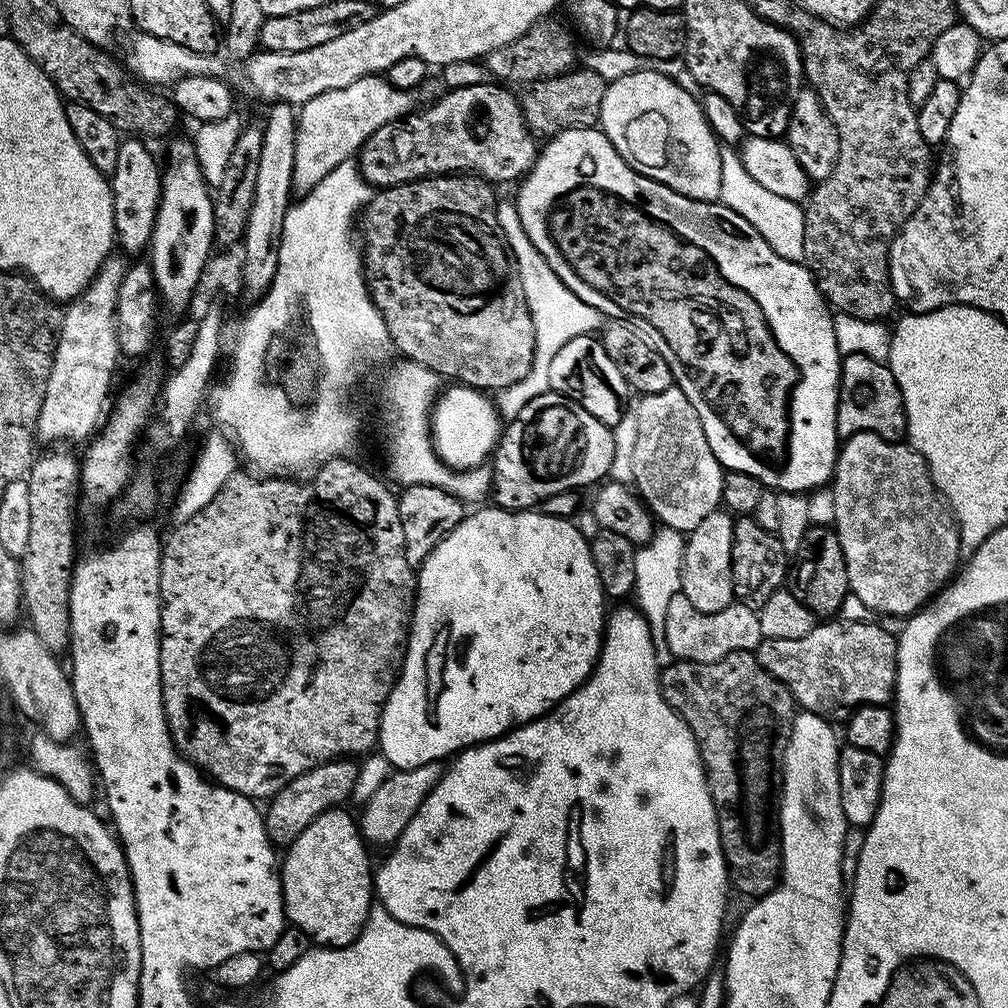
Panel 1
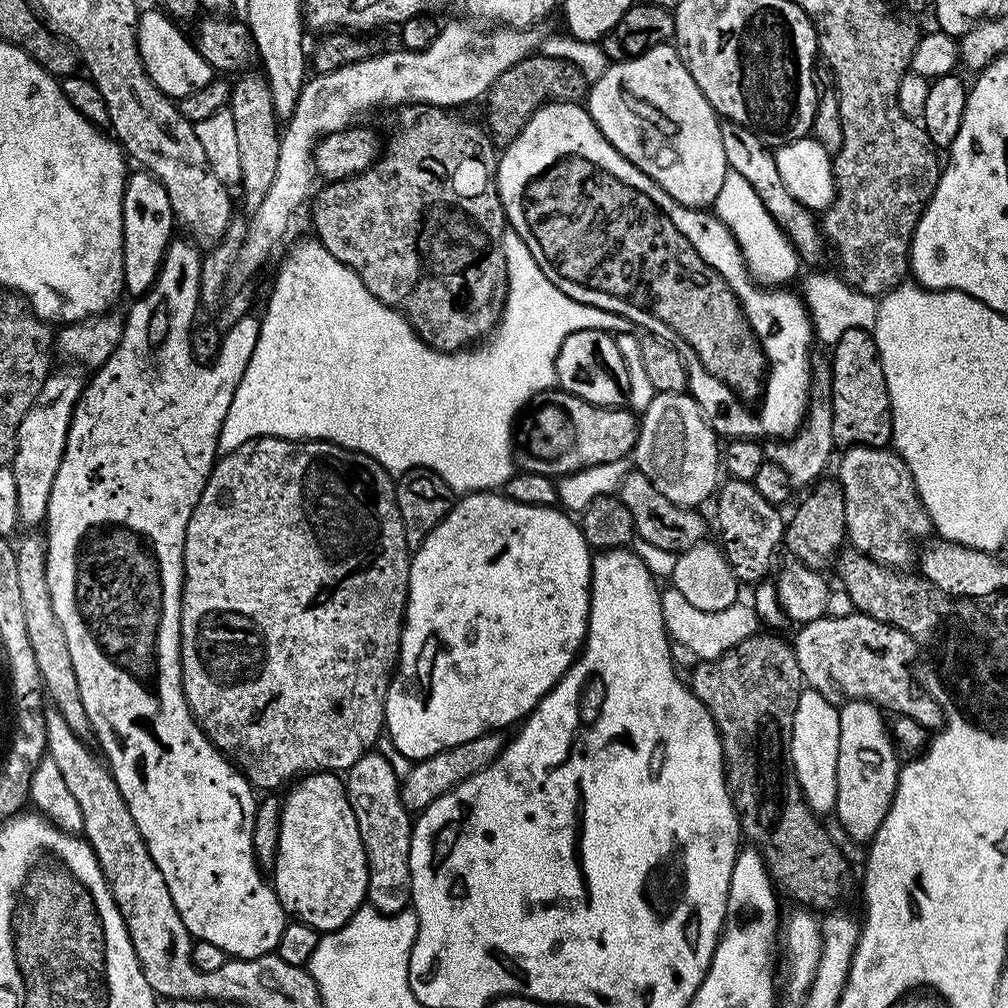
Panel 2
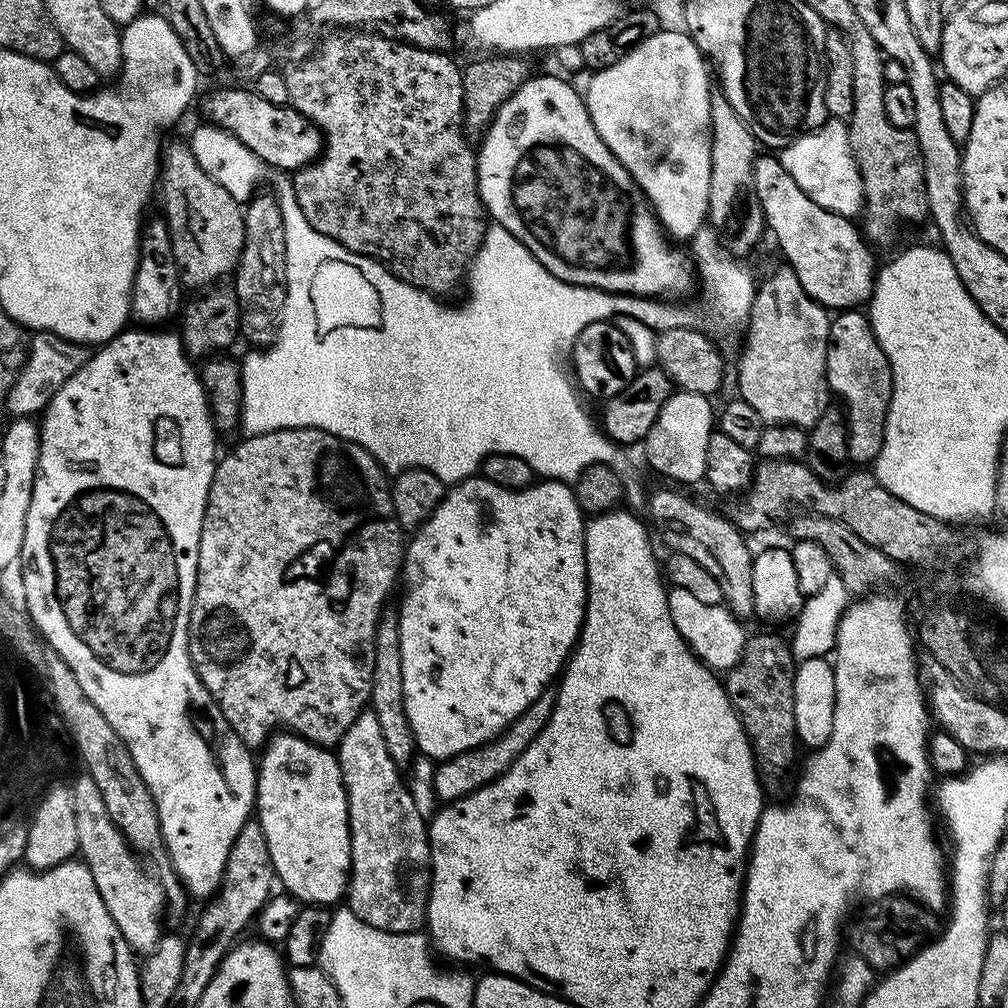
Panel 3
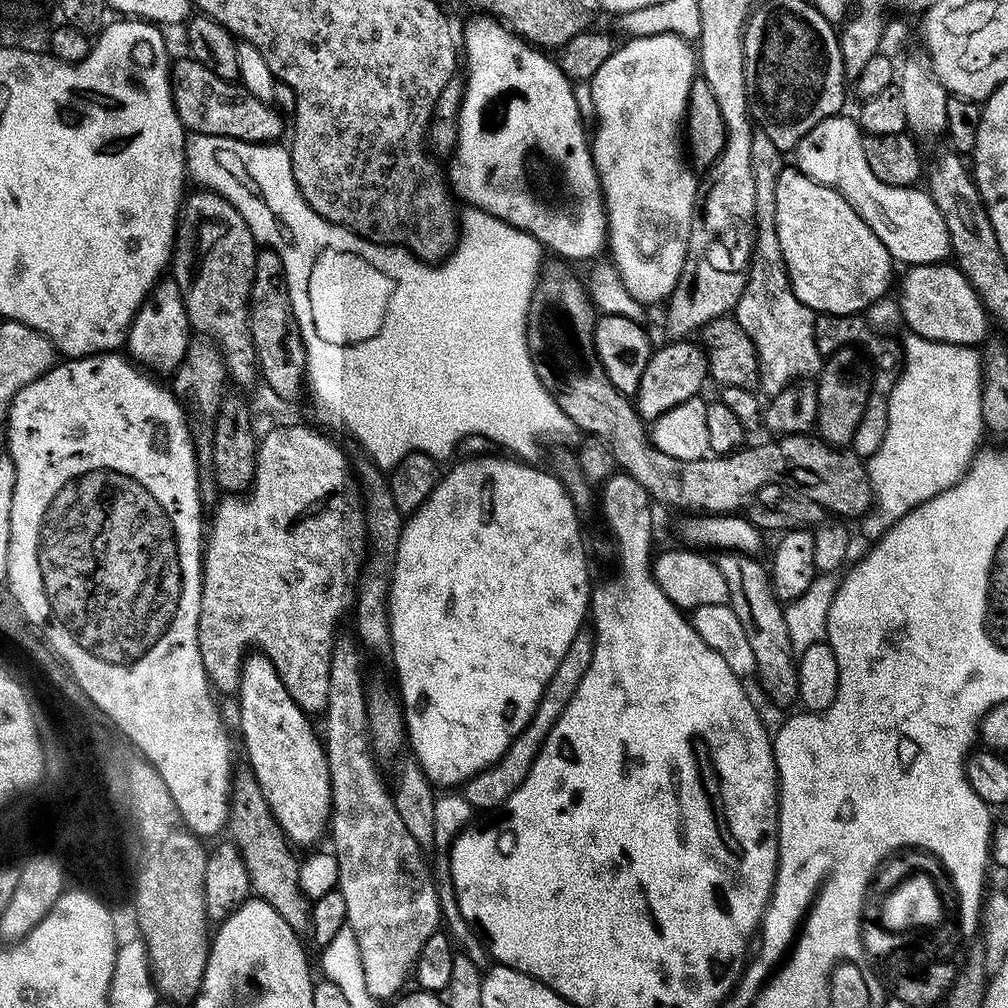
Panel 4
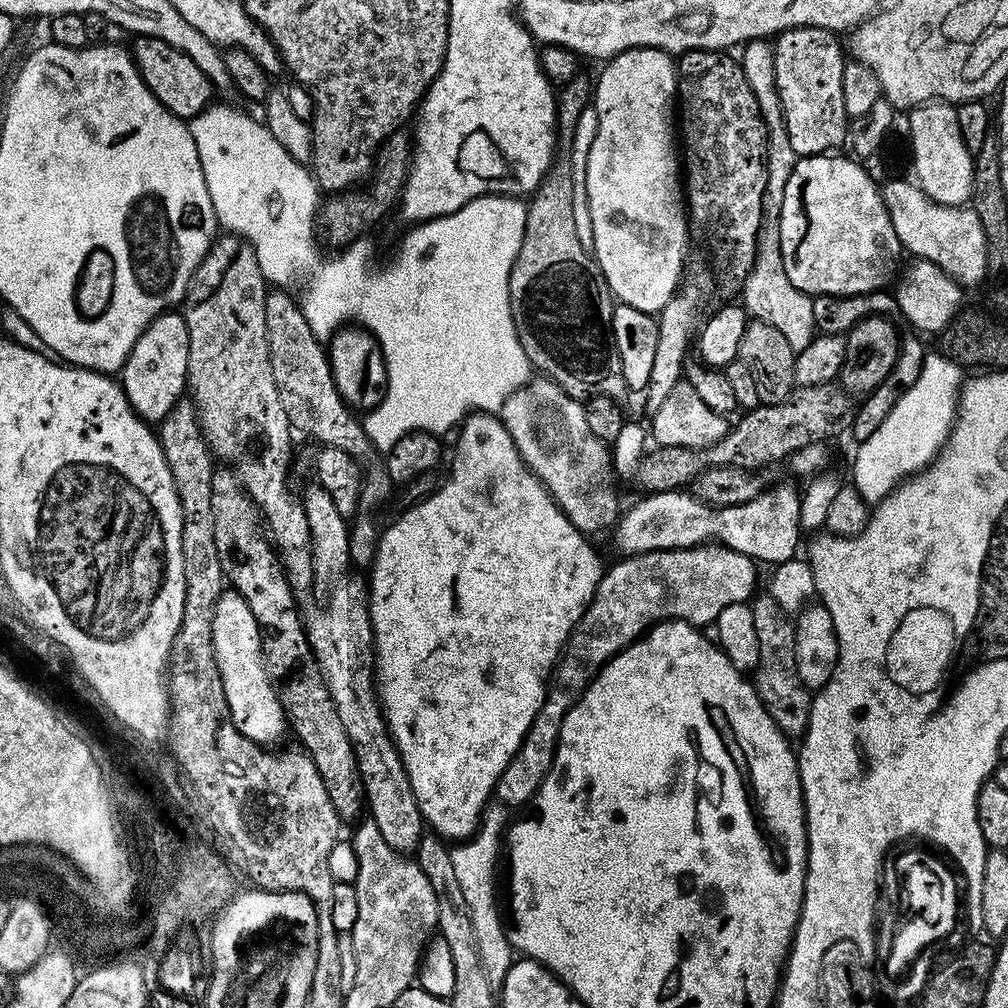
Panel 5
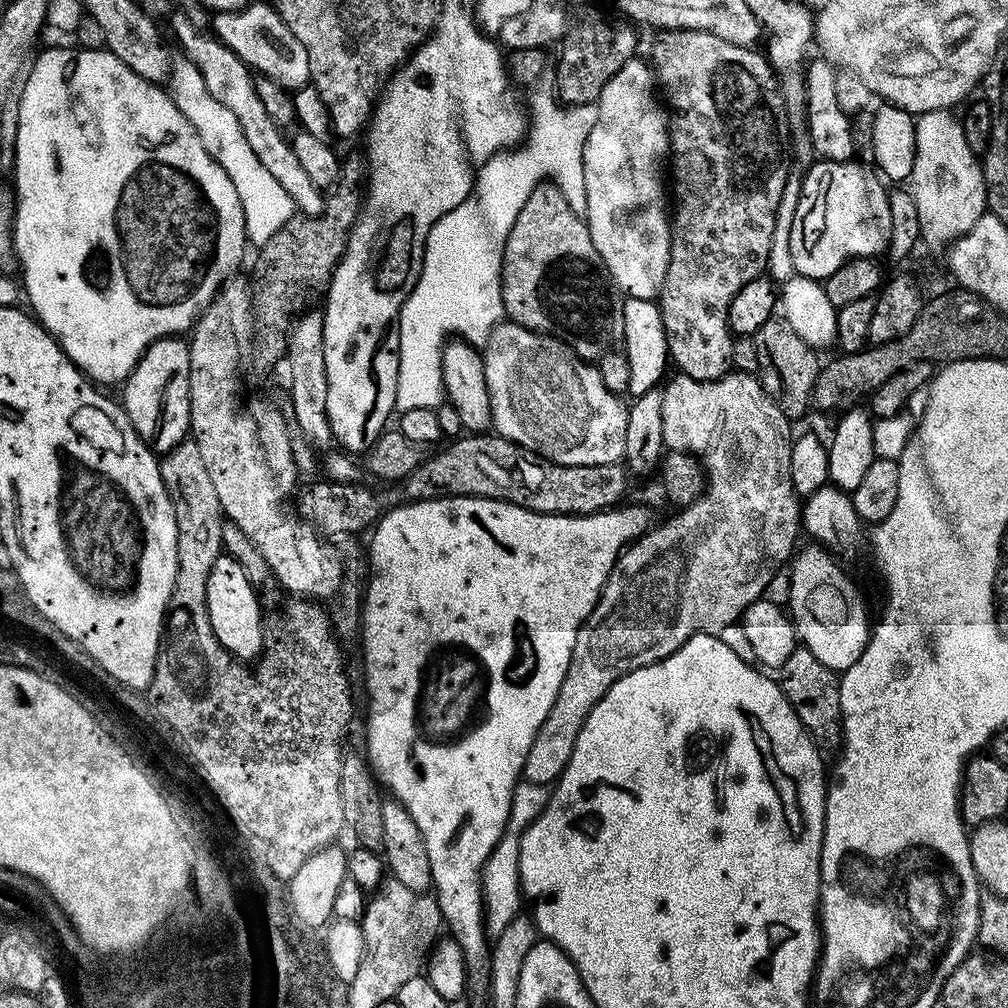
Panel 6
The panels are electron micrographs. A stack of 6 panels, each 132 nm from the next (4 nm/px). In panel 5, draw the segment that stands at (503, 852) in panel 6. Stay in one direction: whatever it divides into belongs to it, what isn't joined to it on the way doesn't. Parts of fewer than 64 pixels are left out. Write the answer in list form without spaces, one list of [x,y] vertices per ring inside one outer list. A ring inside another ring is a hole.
[[[493,799],[480,817],[480,826],[474,835],[457,843],[450,851],[450,863],[458,878],[459,886],[470,910],[470,922],[474,922],[474,938],[478,938],[478,954],[482,957],[482,971],[494,990],[503,989],[506,974],[514,963],[514,949],[508,941],[506,920],[502,915],[502,904],[496,901],[496,867],[502,864],[502,849],[506,844],[506,833],[510,827],[509,805]]]

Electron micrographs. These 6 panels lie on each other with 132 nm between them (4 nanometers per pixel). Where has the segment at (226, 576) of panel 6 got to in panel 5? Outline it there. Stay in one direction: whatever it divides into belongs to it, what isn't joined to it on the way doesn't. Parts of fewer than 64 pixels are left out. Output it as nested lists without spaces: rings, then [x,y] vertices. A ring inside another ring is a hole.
[[[224,590],[216,599],[212,645],[215,648],[218,670],[222,674],[222,686],[232,725],[255,744],[271,745],[271,740],[278,739],[286,732],[286,717],[278,699],[277,685],[274,680],[272,684],[268,677],[269,665],[266,663],[261,626],[240,592]]]

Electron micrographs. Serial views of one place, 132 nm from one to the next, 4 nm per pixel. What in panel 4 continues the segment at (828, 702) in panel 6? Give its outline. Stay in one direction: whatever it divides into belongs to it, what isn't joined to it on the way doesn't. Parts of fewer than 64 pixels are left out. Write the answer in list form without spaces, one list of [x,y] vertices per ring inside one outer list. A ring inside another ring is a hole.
[[[721,551],[715,557],[722,578],[726,578],[728,605],[738,614],[738,622],[746,630],[746,638],[754,649],[755,675],[760,676],[764,692],[780,708],[788,708],[799,701],[797,657],[792,651],[790,630],[786,630],[784,604],[772,586],[769,569],[756,561],[757,557],[742,552]]]

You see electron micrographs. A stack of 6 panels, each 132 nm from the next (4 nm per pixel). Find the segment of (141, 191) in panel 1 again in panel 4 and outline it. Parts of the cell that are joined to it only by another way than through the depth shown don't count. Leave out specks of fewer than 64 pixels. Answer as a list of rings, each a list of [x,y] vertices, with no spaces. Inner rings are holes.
[[[161,278],[156,281],[147,298],[141,302],[140,309],[137,310],[132,325],[128,328],[127,355],[149,373],[172,374],[184,361],[189,339],[190,325],[184,305],[184,295],[180,293],[180,287],[177,286],[175,279]]]

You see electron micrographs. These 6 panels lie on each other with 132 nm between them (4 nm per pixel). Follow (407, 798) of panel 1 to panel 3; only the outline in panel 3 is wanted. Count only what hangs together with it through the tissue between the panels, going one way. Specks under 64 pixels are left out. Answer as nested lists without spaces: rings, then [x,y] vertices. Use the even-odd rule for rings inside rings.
[[[549,686],[544,689],[517,720],[509,724],[503,732],[494,740],[489,740],[487,744],[466,750],[457,756],[451,756],[449,760],[441,760],[435,765],[436,769],[432,772],[432,792],[440,799],[440,802],[451,802],[460,800],[463,796],[468,796],[474,790],[486,786],[491,780],[496,780],[506,769],[514,766],[514,762],[542,734],[546,722],[550,722],[550,714],[556,705],[556,688]]]

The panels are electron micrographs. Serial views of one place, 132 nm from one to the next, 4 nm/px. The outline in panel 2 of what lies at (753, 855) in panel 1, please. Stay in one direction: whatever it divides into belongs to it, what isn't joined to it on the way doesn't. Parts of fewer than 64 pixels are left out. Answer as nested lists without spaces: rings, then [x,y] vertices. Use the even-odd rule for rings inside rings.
[[[757,634],[746,638],[716,660],[699,661],[691,669],[690,687],[692,693],[704,703],[720,732],[728,790],[736,804],[740,831],[746,837],[747,843],[764,859],[764,867],[768,869],[773,885],[781,893],[784,891],[786,895],[801,900],[804,903],[801,905],[809,909],[832,910],[839,905],[836,903],[848,884],[848,864],[844,861],[839,846],[828,837],[827,830],[820,828],[816,821],[819,820],[817,813],[804,801],[796,771],[792,768],[794,710],[798,710],[798,698],[806,690],[796,649],[789,641],[787,644],[780,634],[768,635],[772,636]]]

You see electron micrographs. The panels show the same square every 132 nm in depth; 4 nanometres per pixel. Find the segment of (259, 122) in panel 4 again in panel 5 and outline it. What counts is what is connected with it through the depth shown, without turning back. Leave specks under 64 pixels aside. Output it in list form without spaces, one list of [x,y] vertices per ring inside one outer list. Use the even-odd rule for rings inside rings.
[[[137,35],[133,40],[136,41],[130,44],[130,55],[136,62],[144,85],[151,90],[154,98],[158,98],[158,102],[162,102],[162,106],[166,106],[166,110],[188,122],[209,107],[211,100],[208,99],[214,95],[212,83],[185,52],[162,42],[162,38]]]

